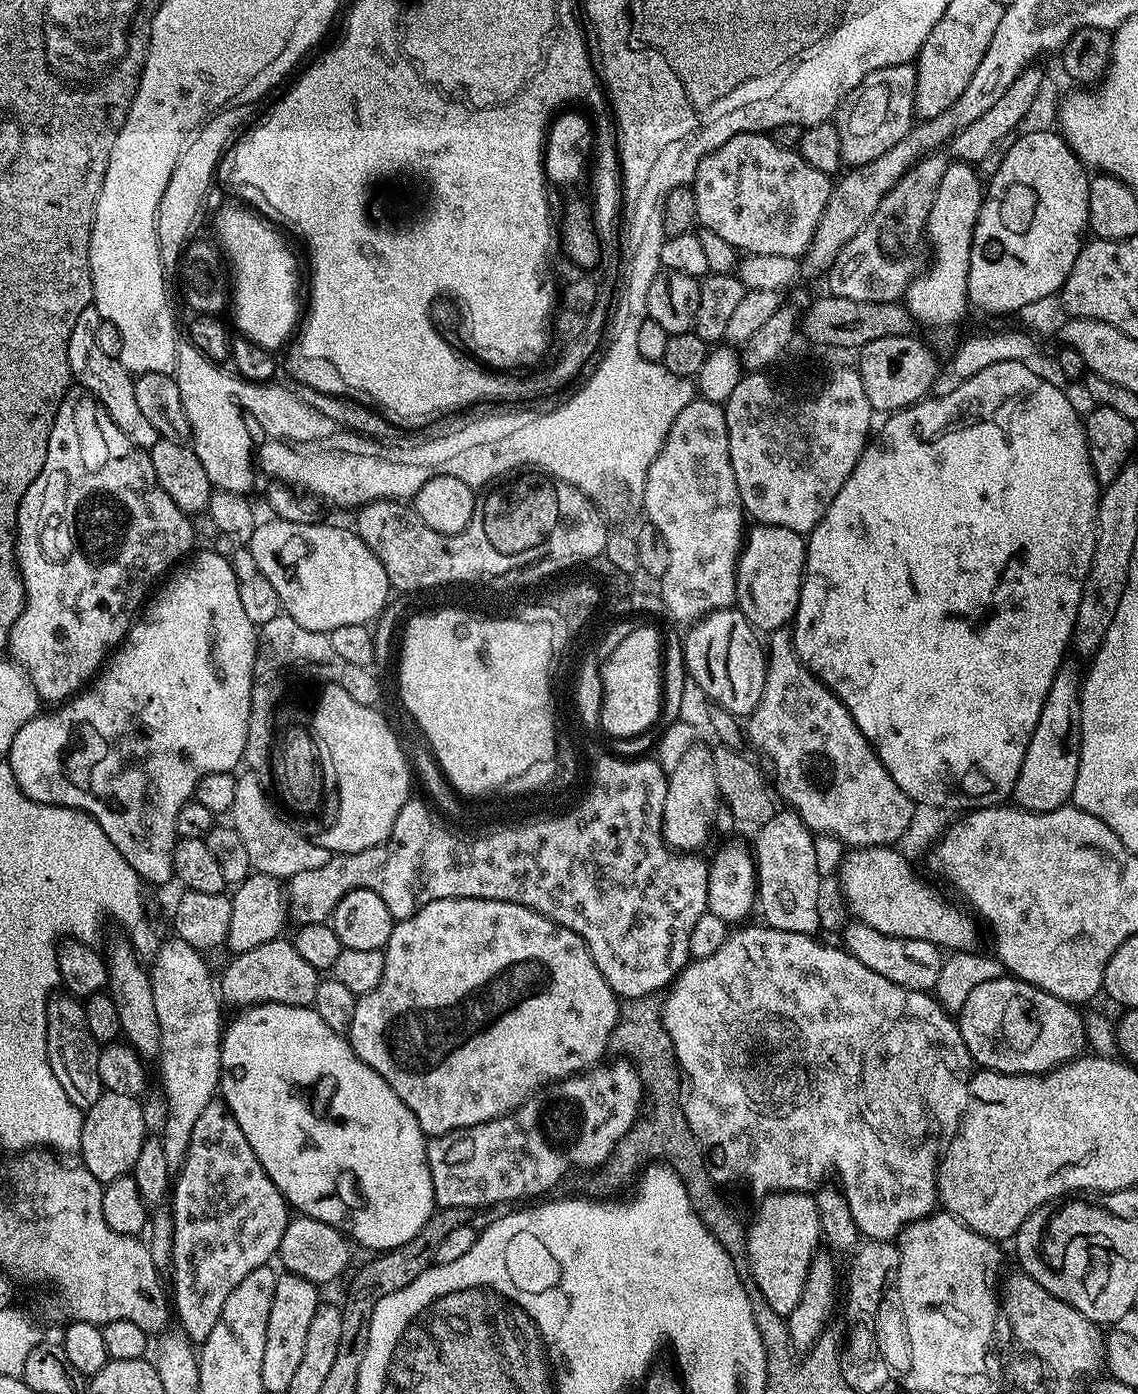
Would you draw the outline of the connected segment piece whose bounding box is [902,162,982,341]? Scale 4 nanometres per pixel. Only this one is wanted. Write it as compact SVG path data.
M968 162L949 163L942 174L942 182L938 182L938 194L934 194L926 229L927 243L932 243L932 261L928 269L926 264L923 271L910 281L902 297L902 303L915 323L920 328L929 328L940 340L957 339L955 328L970 309L970 250L981 199L982 177L979 171Z

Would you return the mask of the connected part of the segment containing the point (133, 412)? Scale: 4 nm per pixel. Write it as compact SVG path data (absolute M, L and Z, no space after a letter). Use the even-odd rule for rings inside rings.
M89 306L78 314L78 322L70 330L70 342L68 343L68 361L72 371L72 379L78 385L81 384L83 391L89 396L93 396L97 402L114 418L114 426L130 438L138 448L151 450L162 437L158 430L150 426L149 419L141 413L141 408L137 405L134 398L135 379L133 373L127 372L120 364L115 355L100 349L100 327L102 321L98 310L94 306Z

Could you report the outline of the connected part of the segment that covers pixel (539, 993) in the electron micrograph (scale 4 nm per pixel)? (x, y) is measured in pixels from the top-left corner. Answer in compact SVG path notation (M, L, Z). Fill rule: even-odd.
M478 898L430 902L410 918L393 923L388 945L382 951L382 978L378 981L378 986L374 986L374 990L357 999L354 1022L350 1022L346 1039L356 1057L366 1062L366 1066L378 1070L378 1074L382 1074L382 1078L390 1082L390 1090L394 1090L394 1094L398 1094L398 1098L402 1098L402 1102L410 1106L410 1114L418 1118L418 1126L422 1126L425 1137L441 1136L459 1128L478 1126L482 1122L504 1116L541 1088L574 1076L577 1072L583 1072L605 1059L604 1051L608 1044L610 1048L616 1022L620 1018L620 1004L616 993L610 990L598 966L594 966L594 958L590 958L586 942L582 942L582 938L578 938L574 930L548 920L526 906Z

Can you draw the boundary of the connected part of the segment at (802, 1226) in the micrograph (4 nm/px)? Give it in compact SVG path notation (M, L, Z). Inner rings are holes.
M774 1192L759 1204L752 1225L746 1228L746 1264L752 1267L757 1290L768 1299L766 1307L787 1318L802 1298L810 1262L822 1244L816 1197L812 1192Z

